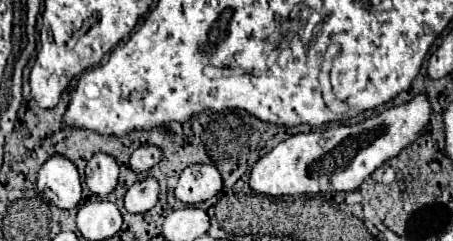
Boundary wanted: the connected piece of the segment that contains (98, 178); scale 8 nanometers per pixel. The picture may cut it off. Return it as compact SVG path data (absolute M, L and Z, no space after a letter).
M98 153L86 165L86 185L92 195L108 197L118 185L118 163L114 157Z

